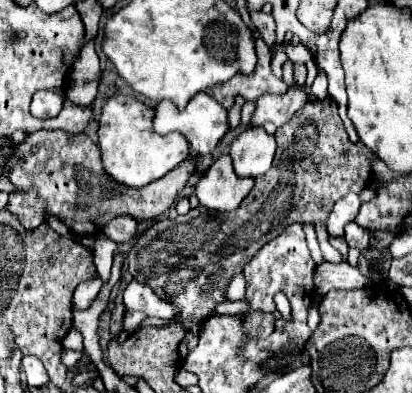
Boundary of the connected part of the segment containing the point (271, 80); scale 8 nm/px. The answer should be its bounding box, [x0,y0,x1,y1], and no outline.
[207,40,287,108]

